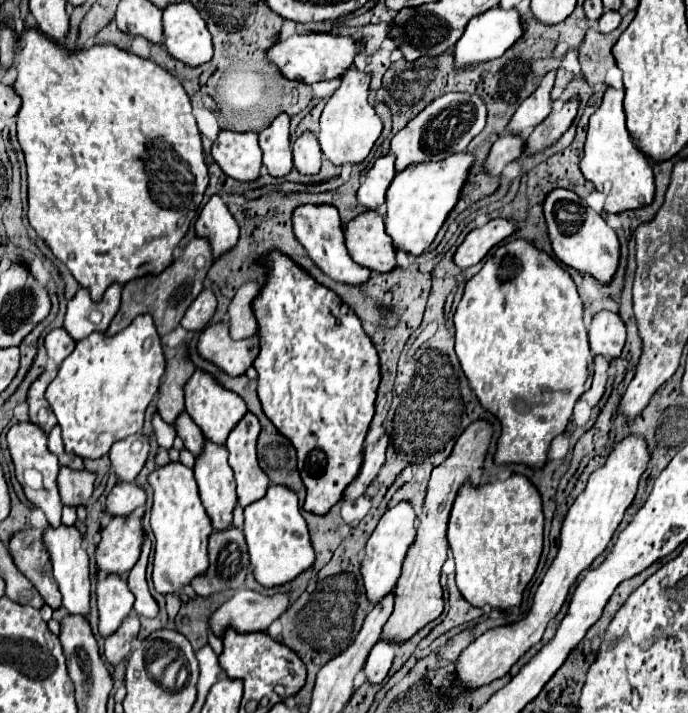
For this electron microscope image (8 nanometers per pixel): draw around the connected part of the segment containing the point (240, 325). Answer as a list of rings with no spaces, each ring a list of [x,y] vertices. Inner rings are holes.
[[[246,282],[244,286],[240,286],[240,290],[236,292],[236,296],[232,298],[230,306],[228,306],[228,326],[230,326],[230,336],[234,340],[242,340],[242,338],[250,338],[256,334],[256,318],[252,314],[252,298],[256,298],[256,294],[260,292],[262,282]]]

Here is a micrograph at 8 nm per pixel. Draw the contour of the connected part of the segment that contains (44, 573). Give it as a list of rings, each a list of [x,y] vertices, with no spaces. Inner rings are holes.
[[[30,528],[18,532],[10,540],[10,552],[18,570],[24,572],[24,576],[36,586],[44,602],[56,610],[62,604],[60,590],[56,586],[56,580],[52,578],[52,564],[48,552],[42,546],[42,530]]]

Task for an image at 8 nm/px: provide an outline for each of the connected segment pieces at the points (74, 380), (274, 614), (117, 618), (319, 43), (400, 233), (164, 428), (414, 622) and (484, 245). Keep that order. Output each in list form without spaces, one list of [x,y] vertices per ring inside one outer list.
[[[140,314],[134,322],[130,322],[130,326],[126,326],[114,336],[106,336],[104,332],[92,332],[88,338],[78,340],[74,352],[64,358],[54,382],[50,382],[46,390],[46,398],[62,428],[64,448],[78,454],[80,458],[100,458],[110,452],[114,442],[140,432],[144,424],[144,412],[152,402],[154,394],[158,392],[162,374],[164,354],[160,336],[150,314]]]
[[[238,590],[228,602],[224,602],[208,620],[216,636],[222,636],[226,626],[240,632],[266,630],[282,612],[290,606],[290,594],[264,596],[256,590]]]
[[[106,576],[98,580],[96,598],[100,612],[98,630],[102,638],[108,638],[120,628],[124,618],[130,616],[134,606],[134,594],[128,590],[128,584],[120,580],[120,576]]]
[[[332,34],[290,36],[288,40],[274,42],[266,54],[268,62],[272,62],[282,72],[284,78],[314,84],[320,80],[340,78],[352,66],[356,56],[356,40],[350,36],[332,36]]]
[[[452,154],[440,162],[412,164],[408,170],[396,174],[386,194],[386,232],[392,236],[394,248],[412,256],[420,256],[438,234],[448,212],[456,206],[460,188],[466,182],[472,164],[470,154]]]
[[[154,412],[154,416],[152,416],[152,426],[154,426],[154,434],[156,434],[158,444],[160,444],[162,448],[166,448],[166,450],[172,448],[172,442],[174,442],[174,438],[176,438],[174,426],[168,424],[168,422],[164,422],[158,412]]]
[[[480,418],[480,420],[472,422],[462,432],[462,436],[456,440],[452,454],[440,466],[436,466],[432,470],[432,478],[428,482],[428,496],[426,496],[424,508],[420,512],[418,534],[416,534],[416,540],[414,540],[414,544],[410,546],[410,550],[406,554],[402,576],[400,576],[400,582],[396,584],[394,612],[388,618],[388,622],[384,624],[382,636],[386,640],[404,642],[404,640],[412,638],[424,624],[428,624],[430,620],[440,616],[440,612],[444,608],[442,588],[440,588],[440,568],[442,568],[444,560],[448,558],[446,524],[448,524],[450,508],[452,508],[456,492],[464,484],[464,480],[470,478],[472,484],[480,482],[484,458],[488,454],[492,436],[494,436],[494,426],[488,420]]]
[[[504,218],[490,220],[482,228],[474,228],[464,238],[464,242],[458,246],[458,250],[454,254],[454,264],[458,268],[470,268],[470,266],[478,264],[488,254],[488,250],[492,246],[500,244],[514,230],[516,230],[516,222],[514,220],[504,220]]]

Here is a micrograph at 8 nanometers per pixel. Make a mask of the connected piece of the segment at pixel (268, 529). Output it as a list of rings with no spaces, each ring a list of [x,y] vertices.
[[[270,484],[264,498],[244,508],[244,534],[248,542],[250,562],[254,578],[264,586],[278,586],[296,578],[302,570],[314,562],[314,550],[310,546],[308,526],[300,514],[298,496],[288,486]]]

